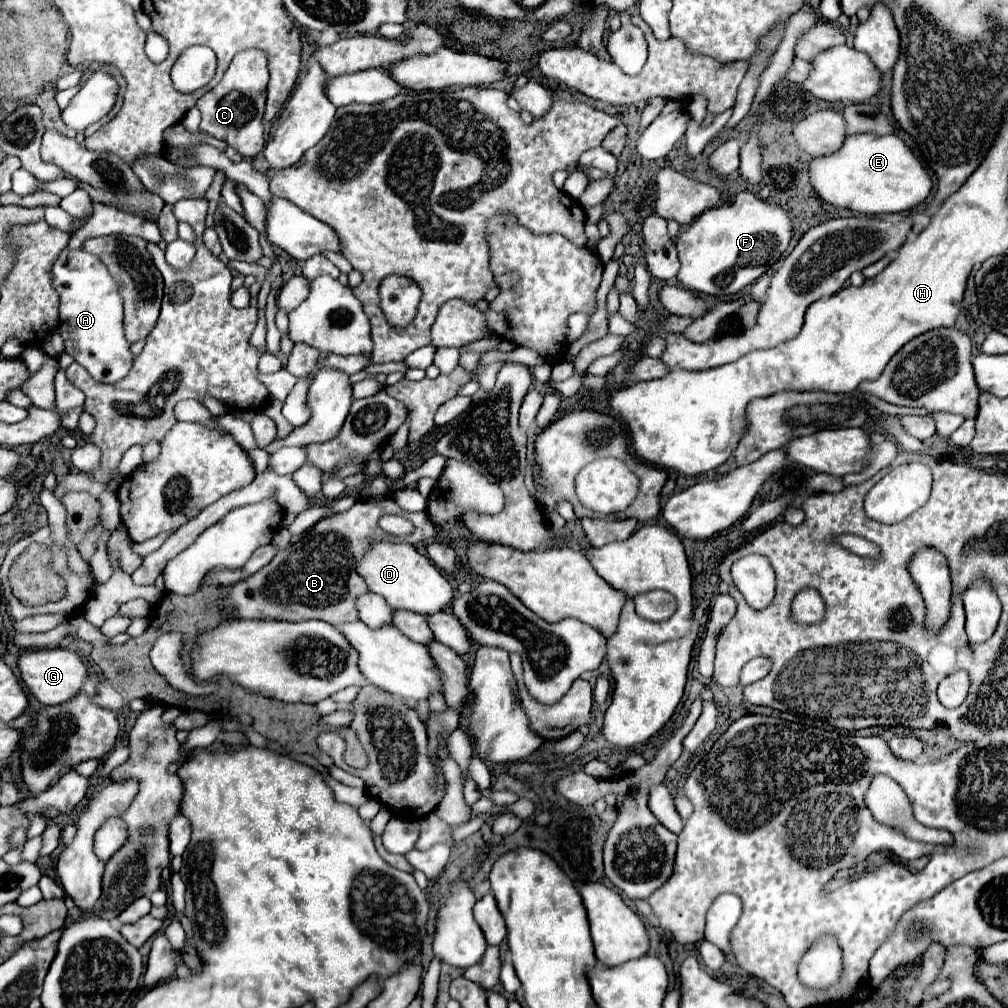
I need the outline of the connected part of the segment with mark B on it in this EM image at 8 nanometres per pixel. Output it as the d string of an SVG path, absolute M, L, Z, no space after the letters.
M391 496L381 500L357 500L347 512L333 514L317 522L311 530L307 530L299 542L289 544L285 550L277 552L277 556L253 576L229 586L227 590L227 610L229 614L239 614L249 620L325 620L333 626L341 626L345 622L357 622L355 600L361 594L367 594L369 588L365 580L357 574L357 562L365 556L365 550L373 542L393 542L389 534L385 534L377 522L385 514L399 514L409 518L415 524L415 532L409 538L403 538L409 544L419 544L429 534L435 532L427 512L405 512L397 506Z

